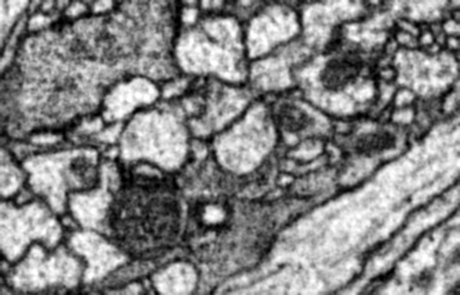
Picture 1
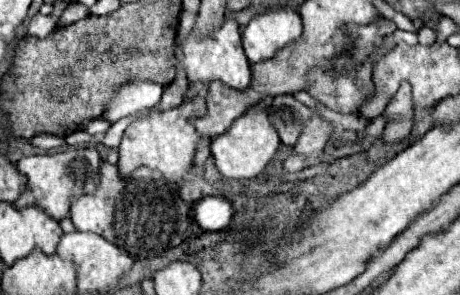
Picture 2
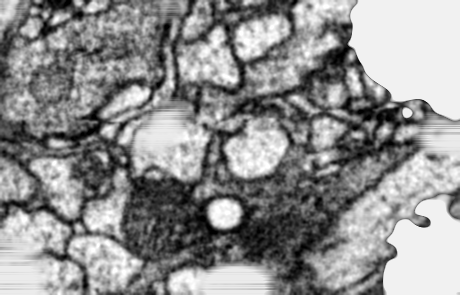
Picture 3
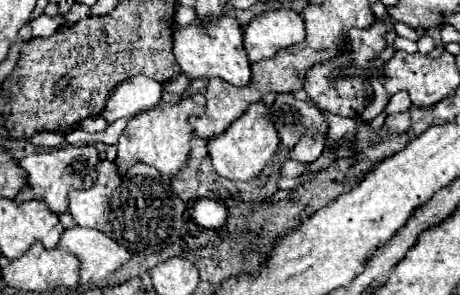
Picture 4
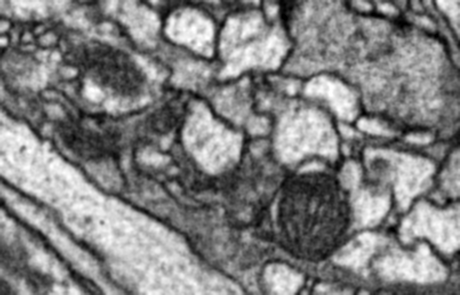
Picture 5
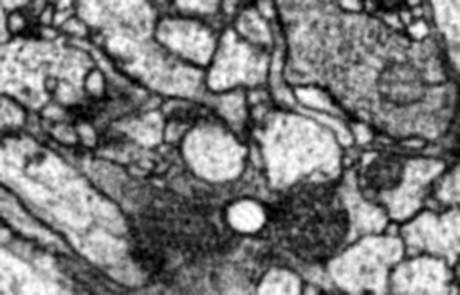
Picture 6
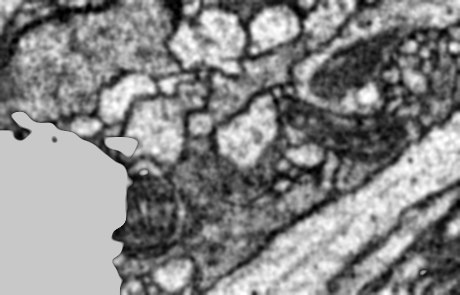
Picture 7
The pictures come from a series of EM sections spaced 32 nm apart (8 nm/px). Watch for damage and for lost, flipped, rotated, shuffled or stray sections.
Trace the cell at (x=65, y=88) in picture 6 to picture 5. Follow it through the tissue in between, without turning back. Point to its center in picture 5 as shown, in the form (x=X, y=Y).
(x=30, y=74)

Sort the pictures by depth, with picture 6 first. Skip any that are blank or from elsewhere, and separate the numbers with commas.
6, 3, 2, 4, 1, 5, 7

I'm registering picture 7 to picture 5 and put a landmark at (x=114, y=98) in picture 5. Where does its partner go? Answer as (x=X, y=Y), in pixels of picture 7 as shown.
(x=345, y=98)

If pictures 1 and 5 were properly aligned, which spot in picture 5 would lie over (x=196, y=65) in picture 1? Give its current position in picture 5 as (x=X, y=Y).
(x=263, y=64)

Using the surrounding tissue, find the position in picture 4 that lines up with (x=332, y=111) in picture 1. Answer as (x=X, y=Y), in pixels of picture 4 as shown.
(x=331, y=112)

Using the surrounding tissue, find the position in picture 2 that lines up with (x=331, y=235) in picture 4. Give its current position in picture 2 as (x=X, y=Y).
(x=332, y=233)

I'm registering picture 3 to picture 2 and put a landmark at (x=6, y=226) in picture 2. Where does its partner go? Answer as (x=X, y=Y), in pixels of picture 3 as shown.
(x=17, y=226)

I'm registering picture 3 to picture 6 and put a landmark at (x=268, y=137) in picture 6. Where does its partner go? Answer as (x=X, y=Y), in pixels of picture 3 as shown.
(x=201, y=136)

